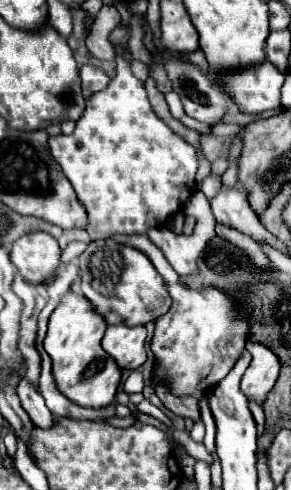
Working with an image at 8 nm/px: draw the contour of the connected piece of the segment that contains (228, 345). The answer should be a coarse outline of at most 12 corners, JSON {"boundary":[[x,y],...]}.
{"boundary":[[147,235],[151,259],[173,299],[151,341],[157,375],[201,399],[233,369],[247,317],[193,291]]}

